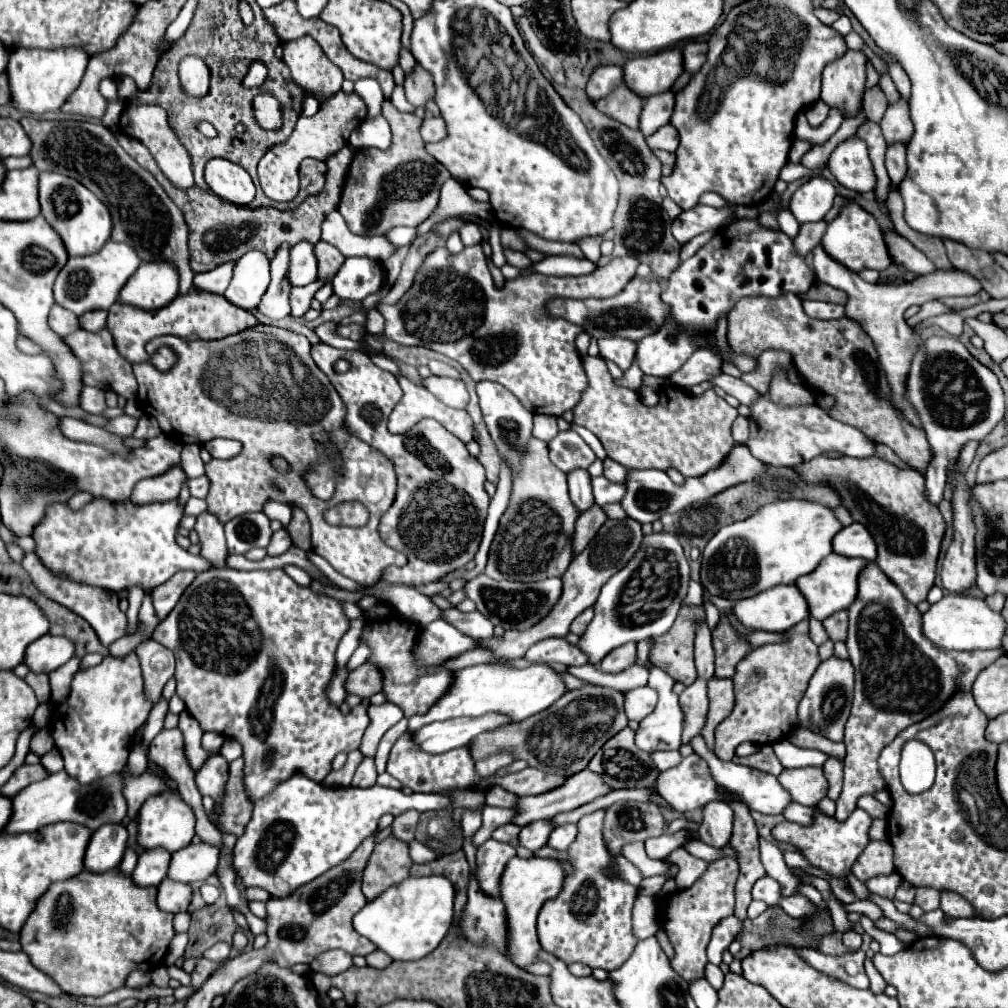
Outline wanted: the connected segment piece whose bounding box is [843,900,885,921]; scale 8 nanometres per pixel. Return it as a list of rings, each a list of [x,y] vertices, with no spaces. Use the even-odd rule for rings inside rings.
[[[857,900],[851,904],[843,904],[843,907],[848,913],[859,912],[865,914],[872,921],[885,917],[883,911],[871,901]]]

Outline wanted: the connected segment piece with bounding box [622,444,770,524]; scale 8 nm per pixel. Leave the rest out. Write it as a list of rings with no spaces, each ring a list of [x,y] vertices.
[[[734,444],[730,454],[722,460],[722,466],[718,466],[714,470],[708,470],[706,474],[702,474],[698,478],[684,478],[684,484],[674,484],[668,478],[668,474],[662,472],[662,470],[630,470],[628,482],[626,482],[628,492],[622,498],[622,506],[624,506],[626,514],[630,518],[638,520],[640,524],[654,522],[662,514],[684,510],[686,506],[694,504],[694,502],[704,502],[706,498],[712,498],[714,494],[720,494],[720,490],[726,490],[726,488],[742,484],[742,482],[758,480],[762,474],[768,472],[768,468],[770,468],[768,464],[758,462],[758,458],[754,458],[750,454],[750,448],[746,444],[742,444],[742,446]]]

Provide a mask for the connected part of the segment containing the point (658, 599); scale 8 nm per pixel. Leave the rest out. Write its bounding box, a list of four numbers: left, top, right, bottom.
[578,534,690,664]

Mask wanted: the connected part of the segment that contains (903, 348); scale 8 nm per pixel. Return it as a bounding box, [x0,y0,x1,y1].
[814,246,982,426]

